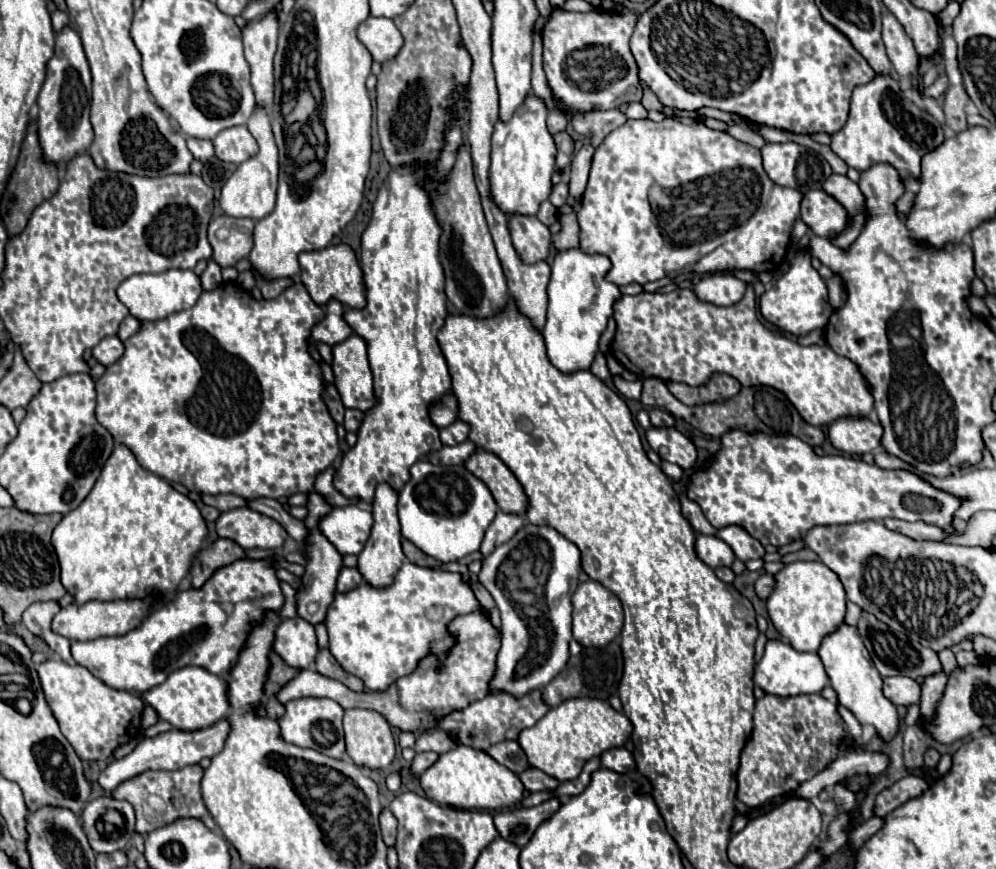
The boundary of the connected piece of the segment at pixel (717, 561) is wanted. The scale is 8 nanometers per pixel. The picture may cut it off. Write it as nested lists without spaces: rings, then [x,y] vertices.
[[[696,534],[694,550],[696,550],[698,558],[700,558],[702,562],[706,562],[710,568],[732,566],[732,562],[734,562],[734,552],[732,552],[732,548],[728,548],[728,544],[724,544],[724,540],[720,540],[720,538],[716,538],[716,536]]]

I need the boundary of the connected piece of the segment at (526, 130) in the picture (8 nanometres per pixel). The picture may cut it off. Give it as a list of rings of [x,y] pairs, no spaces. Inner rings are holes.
[[[528,94],[524,104],[514,112],[508,124],[500,122],[494,128],[492,136],[492,164],[488,170],[490,178],[490,196],[492,202],[504,214],[524,214],[534,216],[544,200],[548,200],[552,190],[552,172],[556,146],[546,128],[548,110],[540,98]]]

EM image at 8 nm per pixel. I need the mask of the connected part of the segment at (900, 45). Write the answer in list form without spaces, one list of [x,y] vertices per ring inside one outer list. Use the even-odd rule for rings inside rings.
[[[884,14],[882,16],[882,40],[886,44],[886,54],[894,66],[894,72],[898,74],[898,82],[900,88],[910,90],[912,88],[912,80],[918,72],[918,64],[920,64],[920,56],[914,50],[912,40],[908,38],[908,34],[904,32],[902,24],[892,16],[892,14]]]

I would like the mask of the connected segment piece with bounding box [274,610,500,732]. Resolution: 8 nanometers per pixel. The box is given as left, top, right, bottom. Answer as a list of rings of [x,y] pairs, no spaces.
[[[472,612],[468,616],[460,616],[450,622],[450,634],[456,638],[456,644],[448,652],[444,660],[444,668],[438,672],[438,660],[434,656],[426,656],[418,668],[400,680],[396,680],[384,692],[352,692],[342,682],[326,678],[314,670],[300,670],[280,692],[274,696],[280,704],[286,704],[296,698],[306,696],[324,696],[336,700],[342,708],[372,708],[380,712],[392,726],[400,730],[420,732],[426,728],[434,728],[436,720],[442,714],[450,714],[452,710],[462,710],[468,704],[482,700],[488,694],[488,682],[494,676],[496,654],[500,648],[500,634],[490,624],[490,614]]]

